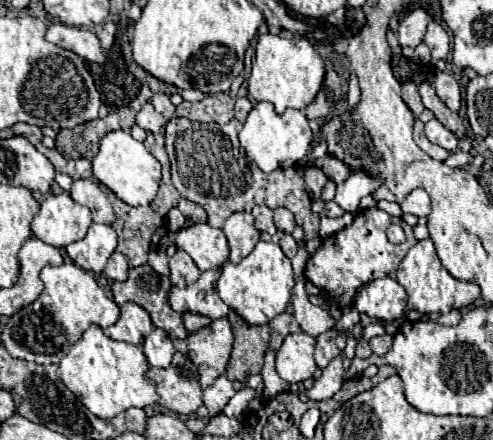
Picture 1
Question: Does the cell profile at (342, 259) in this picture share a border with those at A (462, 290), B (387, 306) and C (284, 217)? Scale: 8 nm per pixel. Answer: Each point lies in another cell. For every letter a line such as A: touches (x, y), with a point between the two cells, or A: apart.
A: touches (405, 255)
B: touches (363, 285)
C: apart

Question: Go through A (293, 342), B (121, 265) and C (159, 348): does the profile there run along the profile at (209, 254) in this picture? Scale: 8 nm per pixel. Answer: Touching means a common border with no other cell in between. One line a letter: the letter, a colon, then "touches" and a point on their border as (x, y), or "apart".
A: apart
B: apart
C: apart

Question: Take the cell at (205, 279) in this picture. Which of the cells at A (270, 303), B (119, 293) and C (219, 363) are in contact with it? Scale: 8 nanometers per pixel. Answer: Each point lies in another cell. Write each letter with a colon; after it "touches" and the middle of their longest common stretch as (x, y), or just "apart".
A: touches (219, 294)
B: touches (169, 302)
C: touches (218, 317)

